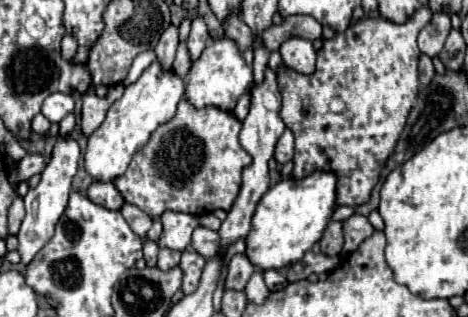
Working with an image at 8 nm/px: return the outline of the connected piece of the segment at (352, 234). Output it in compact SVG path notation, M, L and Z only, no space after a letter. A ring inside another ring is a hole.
M353 214L349 220L343 222L343 236L345 236L345 244L343 244L343 250L341 250L341 256L343 252L345 254L351 254L353 250L357 250L357 246L369 238L373 234L373 226L369 224L369 220L365 216L359 216L359 214Z

